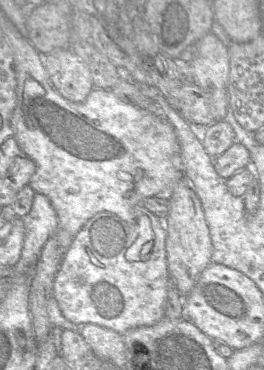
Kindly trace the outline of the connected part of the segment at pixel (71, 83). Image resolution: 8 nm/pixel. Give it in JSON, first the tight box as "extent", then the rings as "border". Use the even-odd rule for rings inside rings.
{"extent":[41,48,94,103],"border":[[[62,48],[41,59],[52,87],[65,99],[81,103],[94,89],[88,66],[69,48]]]}

